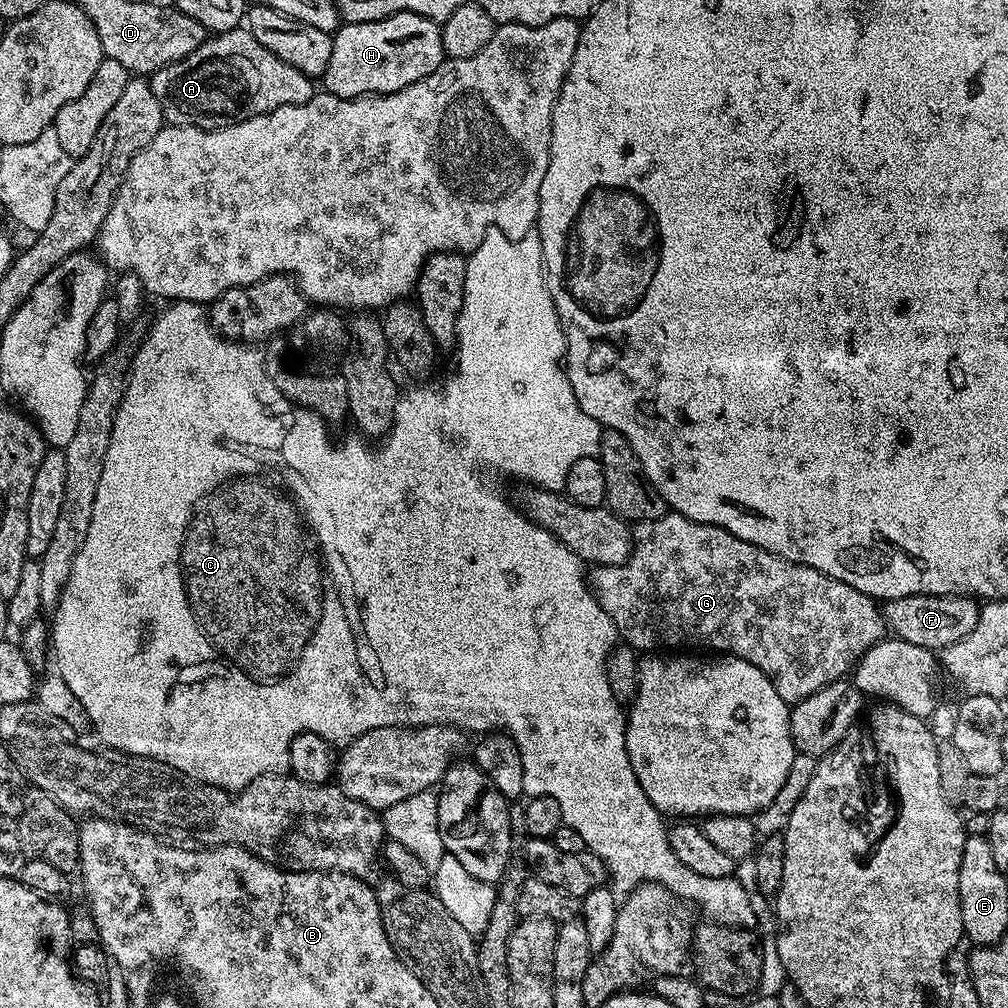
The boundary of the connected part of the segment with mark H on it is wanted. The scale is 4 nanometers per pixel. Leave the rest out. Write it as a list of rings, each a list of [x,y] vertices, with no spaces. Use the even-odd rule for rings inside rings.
[[[396,12],[383,20],[361,24],[341,23],[332,36],[330,66],[322,77],[323,87],[338,98],[385,96],[434,74],[446,57],[442,46],[441,25],[413,12]]]

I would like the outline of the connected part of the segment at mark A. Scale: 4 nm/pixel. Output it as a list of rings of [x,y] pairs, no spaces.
[[[244,26],[209,35],[202,46],[186,58],[151,73],[150,83],[154,98],[158,98],[162,106],[165,121],[169,125],[185,128],[225,128],[255,116],[267,116],[282,106],[310,102],[314,95],[313,77],[302,74],[302,70],[294,70],[294,66],[282,62],[282,58],[270,54],[270,50],[266,50],[266,46],[262,46],[262,42],[258,42],[258,38],[254,38],[254,34]]]

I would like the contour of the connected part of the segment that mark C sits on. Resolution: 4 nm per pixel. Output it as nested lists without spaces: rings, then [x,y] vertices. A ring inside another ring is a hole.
[[[491,231],[482,238],[482,242],[467,257],[468,273],[464,283],[464,301],[462,310],[456,319],[456,338],[454,348],[456,352],[456,372],[452,372],[441,384],[428,384],[432,382],[420,382],[417,388],[412,388],[408,393],[401,395],[396,402],[396,417],[388,435],[379,441],[377,448],[367,448],[365,437],[359,434],[351,434],[345,440],[335,444],[328,440],[329,425],[321,421],[309,408],[290,406],[289,400],[280,395],[278,386],[274,382],[270,368],[264,365],[264,356],[256,346],[249,346],[235,340],[225,340],[208,319],[205,305],[191,300],[178,300],[167,305],[168,308],[152,324],[148,337],[140,344],[140,349],[135,349],[132,357],[132,367],[129,368],[124,386],[124,397],[116,411],[114,418],[114,430],[110,434],[110,450],[106,450],[106,466],[102,466],[102,478],[98,482],[98,494],[94,494],[94,514],[90,514],[90,531],[86,534],[86,542],[82,542],[82,550],[74,558],[74,570],[70,570],[70,578],[60,595],[60,602],[54,609],[56,617],[50,620],[50,652],[56,655],[55,671],[63,681],[70,686],[72,693],[82,702],[86,714],[89,716],[90,728],[98,737],[101,744],[110,746],[119,752],[125,752],[131,756],[148,756],[151,760],[157,760],[168,764],[176,772],[188,776],[191,780],[198,780],[202,784],[225,788],[227,792],[240,792],[247,784],[254,782],[259,776],[270,776],[276,773],[284,774],[289,771],[288,763],[290,754],[288,747],[293,738],[300,732],[313,732],[322,738],[326,738],[334,746],[346,746],[354,738],[366,734],[370,730],[378,730],[386,726],[427,726],[429,724],[450,724],[469,733],[491,734],[495,731],[505,733],[518,746],[518,754],[522,758],[522,782],[524,783],[524,796],[549,796],[562,806],[562,818],[565,824],[569,824],[578,834],[582,834],[582,842],[585,849],[592,852],[608,868],[608,880],[611,887],[617,893],[627,894],[641,884],[649,882],[661,884],[663,888],[672,884],[672,868],[668,868],[668,828],[666,820],[655,806],[646,798],[634,770],[630,766],[630,758],[626,750],[626,712],[622,704],[611,693],[610,684],[607,682],[607,660],[609,653],[618,644],[618,633],[610,614],[602,610],[600,603],[596,601],[596,595],[592,592],[589,581],[586,579],[586,568],[581,560],[570,549],[544,528],[528,519],[519,507],[508,504],[508,500],[492,484],[484,481],[480,468],[493,468],[496,472],[505,472],[508,476],[517,476],[520,480],[528,480],[529,485],[539,486],[547,492],[560,492],[566,482],[566,474],[570,474],[570,466],[578,462],[578,458],[587,456],[599,457],[600,433],[602,425],[582,406],[578,406],[578,398],[574,398],[574,390],[568,381],[568,369],[564,363],[568,347],[564,341],[564,327],[556,313],[556,307],[552,301],[552,295],[548,289],[546,273],[544,271],[544,255],[540,245],[540,235],[535,232],[526,234],[526,238],[512,239],[504,232]],[[416,620],[416,632],[400,632],[396,624],[412,624]]]

